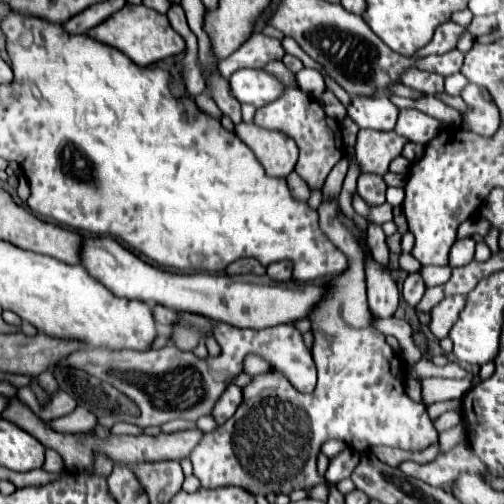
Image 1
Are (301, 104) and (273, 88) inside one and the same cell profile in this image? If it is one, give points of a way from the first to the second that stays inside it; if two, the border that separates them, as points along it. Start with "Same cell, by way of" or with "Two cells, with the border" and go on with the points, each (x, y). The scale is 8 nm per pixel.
Two cells, with the border (264, 106), (283, 96), (283, 93), (287, 90), (286, 83), (281, 78), (278, 78), (272, 71), (266, 70)

